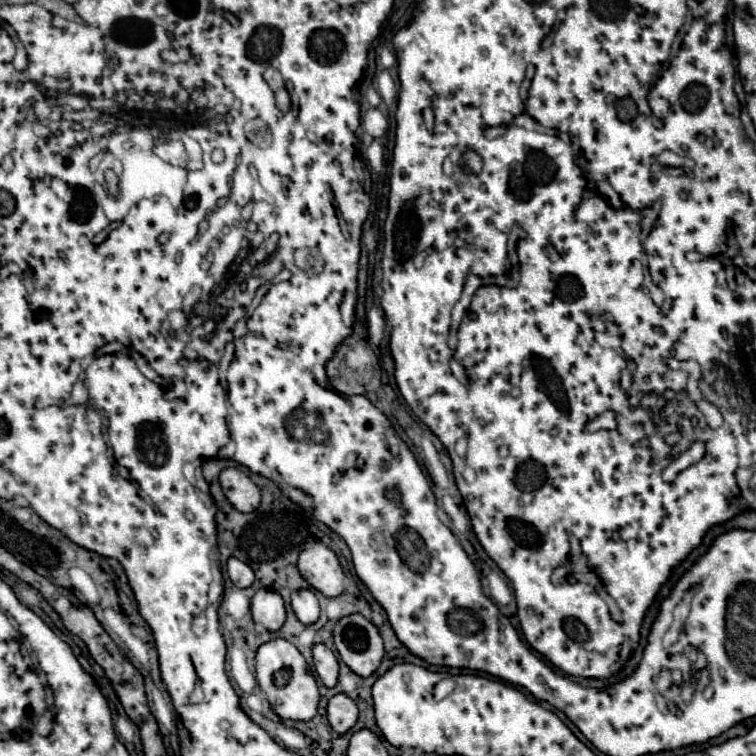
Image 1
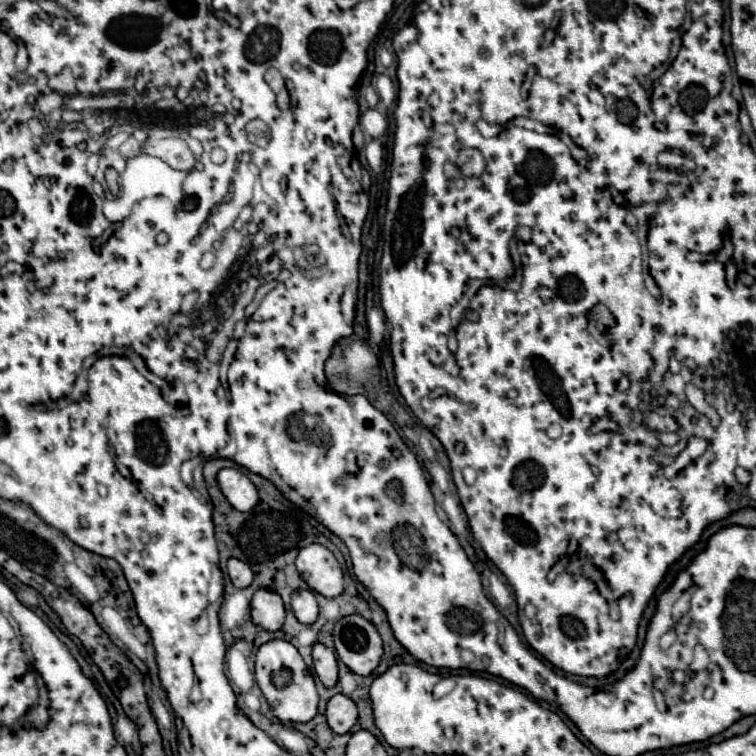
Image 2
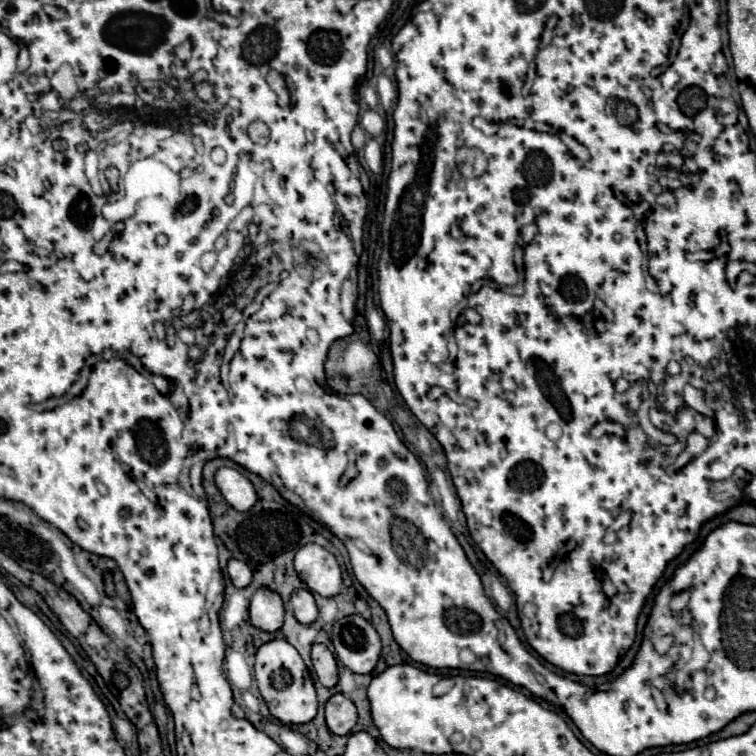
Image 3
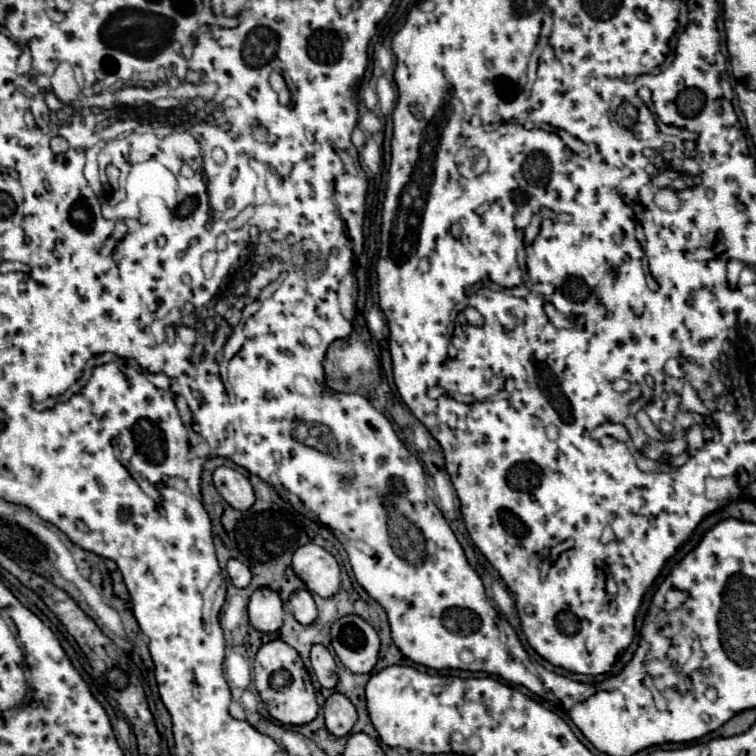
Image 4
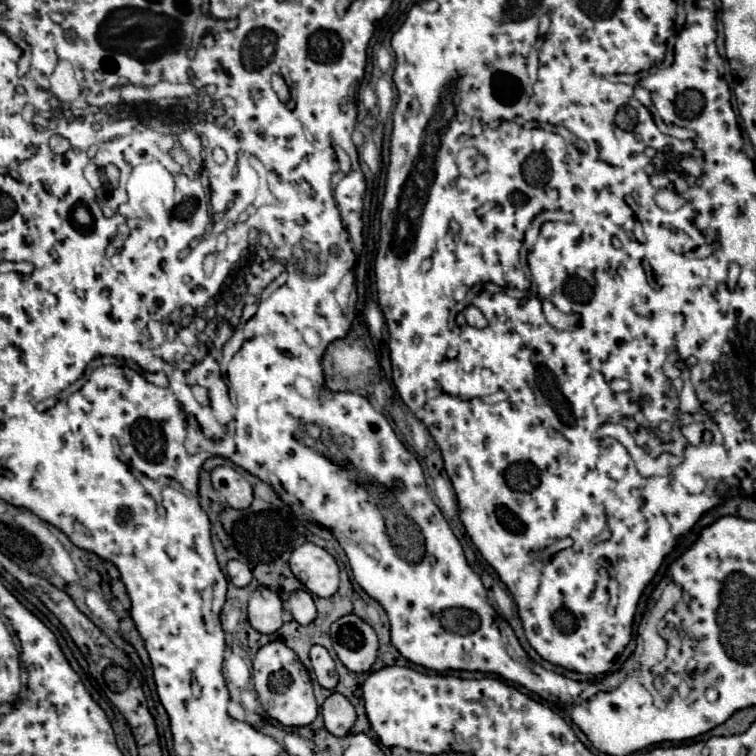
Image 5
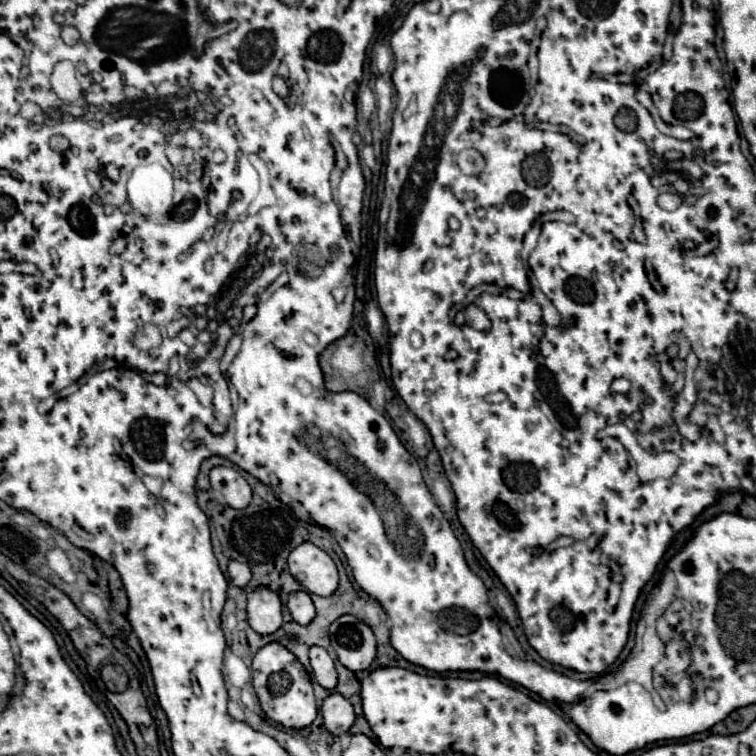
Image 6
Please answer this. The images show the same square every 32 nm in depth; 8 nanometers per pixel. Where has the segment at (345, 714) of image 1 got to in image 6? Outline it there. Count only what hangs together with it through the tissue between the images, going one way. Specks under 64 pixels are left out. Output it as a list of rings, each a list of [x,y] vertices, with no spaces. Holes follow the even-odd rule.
[[[332,692],[332,694],[324,700],[320,712],[322,712],[322,716],[324,716],[324,726],[326,726],[328,732],[332,732],[334,736],[346,734],[346,732],[352,728],[354,720],[356,720],[356,714],[354,714],[352,704],[350,704],[342,694],[338,694],[338,692]]]

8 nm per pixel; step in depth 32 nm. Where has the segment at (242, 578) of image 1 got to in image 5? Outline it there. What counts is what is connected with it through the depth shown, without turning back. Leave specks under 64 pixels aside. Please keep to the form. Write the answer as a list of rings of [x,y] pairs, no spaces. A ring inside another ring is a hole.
[[[230,560],[230,562],[228,562],[228,576],[230,576],[232,584],[238,586],[238,588],[248,586],[248,582],[252,580],[252,572],[250,572],[250,568],[248,568],[246,564],[238,562],[238,560]]]

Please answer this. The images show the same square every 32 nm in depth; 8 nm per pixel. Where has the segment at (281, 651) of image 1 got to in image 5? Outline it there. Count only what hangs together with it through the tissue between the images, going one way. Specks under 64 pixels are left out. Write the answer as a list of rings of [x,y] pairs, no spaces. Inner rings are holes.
[[[274,640],[262,646],[254,658],[254,688],[258,692],[258,698],[274,720],[278,720],[284,726],[306,726],[310,724],[318,714],[318,704],[312,690],[312,680],[300,658],[294,650],[290,650],[284,642]]]

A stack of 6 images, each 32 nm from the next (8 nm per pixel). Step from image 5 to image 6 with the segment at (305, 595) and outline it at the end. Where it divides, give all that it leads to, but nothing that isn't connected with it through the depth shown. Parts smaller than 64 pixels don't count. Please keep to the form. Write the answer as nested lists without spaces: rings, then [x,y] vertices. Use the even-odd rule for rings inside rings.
[[[300,590],[300,592],[292,592],[288,602],[286,602],[286,608],[288,612],[292,614],[292,618],[298,622],[298,624],[310,624],[316,616],[316,610],[314,610],[314,604],[312,604],[312,598],[308,592]]]

